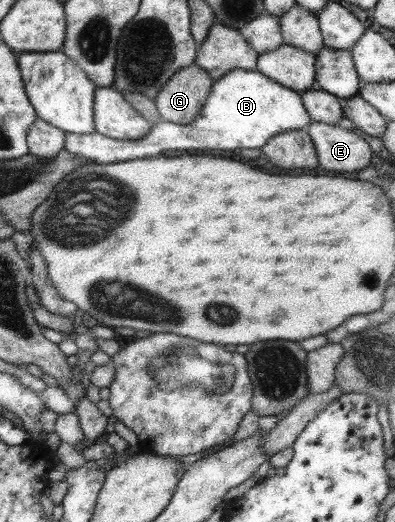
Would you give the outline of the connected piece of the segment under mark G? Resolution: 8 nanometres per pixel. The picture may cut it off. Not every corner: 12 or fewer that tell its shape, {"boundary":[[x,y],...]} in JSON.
{"boundary":[[194,63],[153,98],[162,120],[191,124],[212,83]]}

